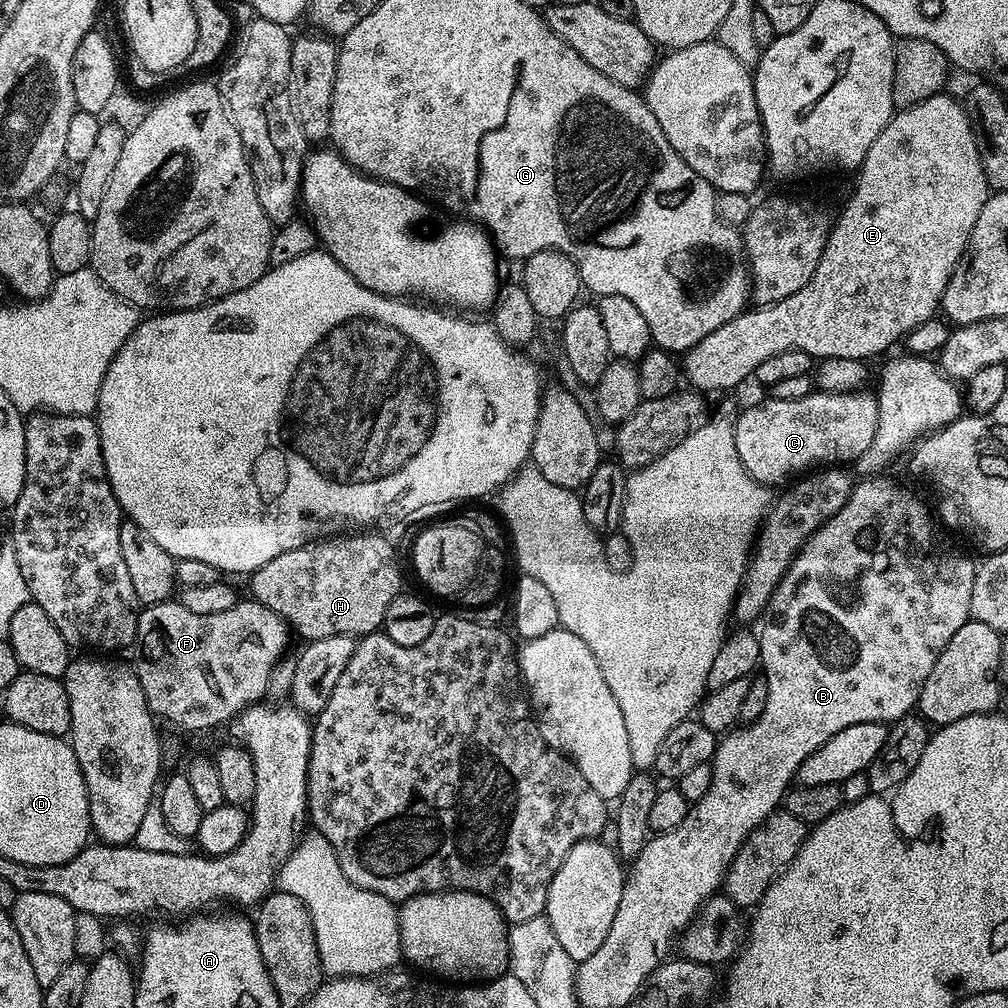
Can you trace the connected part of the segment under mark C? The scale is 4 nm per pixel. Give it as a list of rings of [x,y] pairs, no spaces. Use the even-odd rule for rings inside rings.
[[[816,390],[812,395],[806,398],[798,398],[797,400],[774,400],[771,398],[765,399],[764,403],[754,406],[753,408],[743,409],[735,417],[734,420],[734,446],[738,450],[738,458],[742,462],[742,466],[750,478],[754,478],[760,484],[765,486],[773,486],[772,484],[780,484],[783,480],[791,481],[793,477],[797,474],[803,473],[805,470],[803,468],[808,468],[811,464],[820,464],[816,466],[840,466],[843,460],[852,460],[852,462],[857,461],[861,456],[863,456],[864,451],[867,450],[871,444],[873,438],[873,432],[876,429],[876,423],[878,422],[878,410],[876,409],[876,397],[875,395],[869,394],[867,396],[864,392],[858,392],[858,390],[851,390],[848,392],[827,392]]]

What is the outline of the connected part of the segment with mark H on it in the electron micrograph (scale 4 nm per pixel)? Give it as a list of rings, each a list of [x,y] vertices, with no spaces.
[[[340,534],[335,538],[321,538],[310,544],[303,544],[294,550],[270,558],[250,574],[248,584],[251,599],[262,606],[274,610],[293,633],[301,636],[301,641],[325,640],[335,636],[359,638],[375,632],[384,623],[386,606],[401,595],[400,568],[396,565],[396,552],[384,536],[364,536],[368,534]]]

